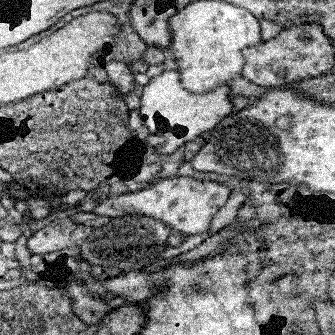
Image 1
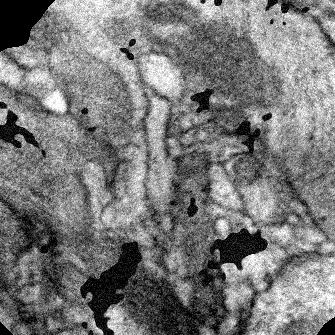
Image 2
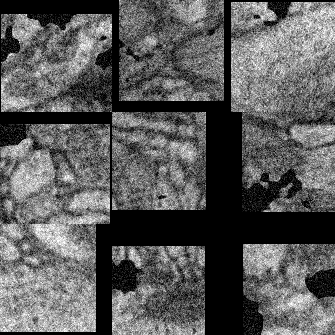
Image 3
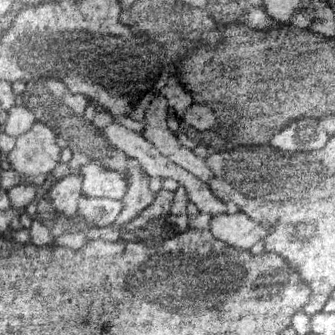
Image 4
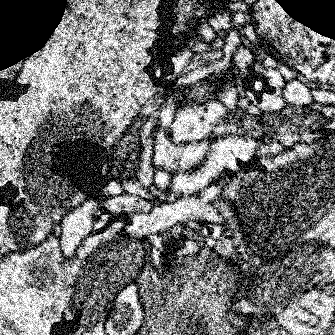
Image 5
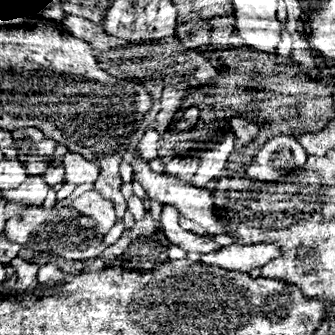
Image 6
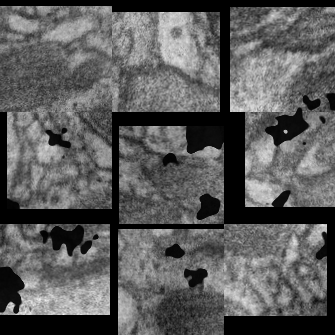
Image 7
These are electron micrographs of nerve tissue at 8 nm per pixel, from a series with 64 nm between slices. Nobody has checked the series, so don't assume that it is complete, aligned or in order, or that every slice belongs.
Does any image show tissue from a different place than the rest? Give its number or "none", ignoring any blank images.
1

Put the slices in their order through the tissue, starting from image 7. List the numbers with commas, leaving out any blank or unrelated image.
7, 6, 5, 4, 2, 3

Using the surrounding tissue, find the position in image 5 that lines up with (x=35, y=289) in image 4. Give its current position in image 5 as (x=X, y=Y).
(x=147, y=14)

